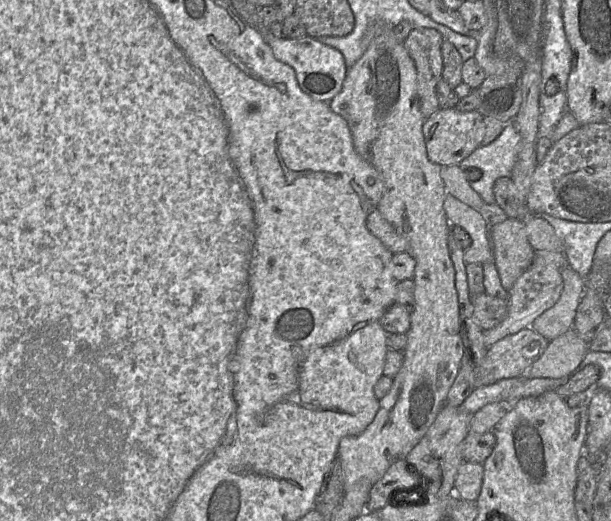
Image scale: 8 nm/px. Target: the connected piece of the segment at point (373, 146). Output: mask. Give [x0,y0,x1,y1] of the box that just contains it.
[329,28,465,486]

